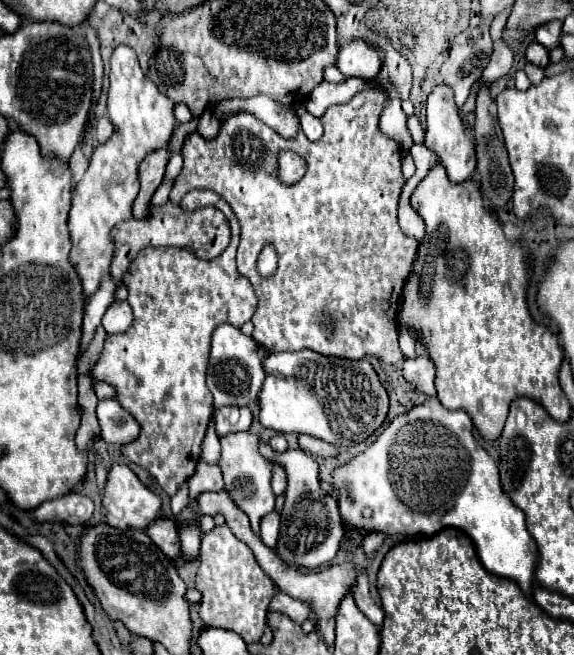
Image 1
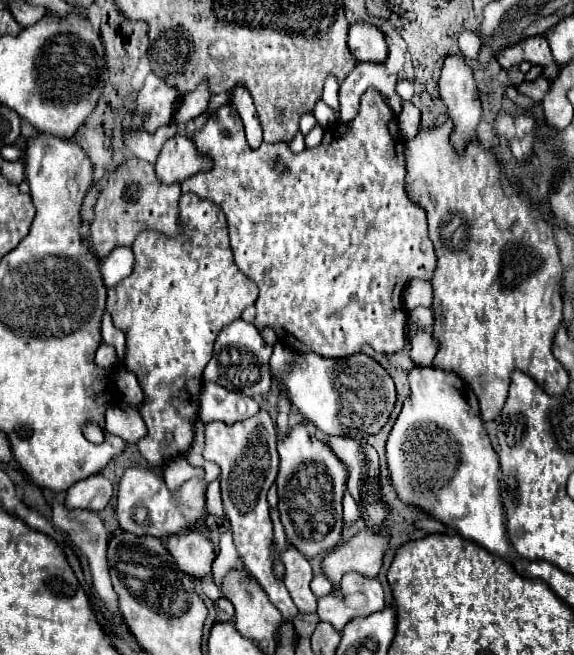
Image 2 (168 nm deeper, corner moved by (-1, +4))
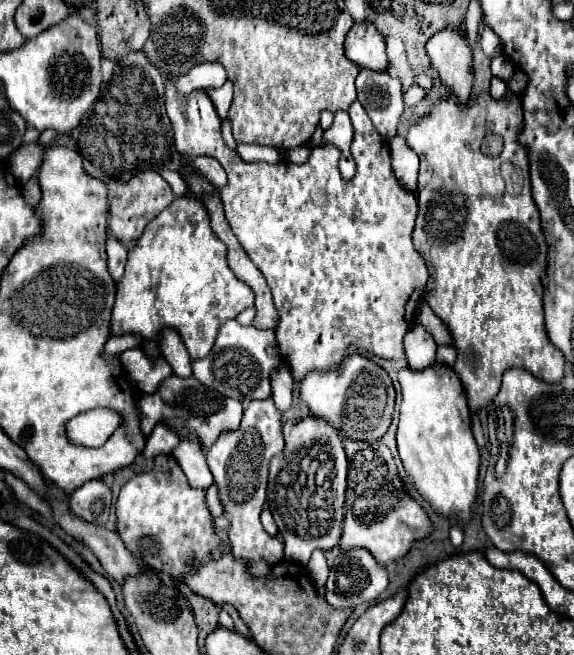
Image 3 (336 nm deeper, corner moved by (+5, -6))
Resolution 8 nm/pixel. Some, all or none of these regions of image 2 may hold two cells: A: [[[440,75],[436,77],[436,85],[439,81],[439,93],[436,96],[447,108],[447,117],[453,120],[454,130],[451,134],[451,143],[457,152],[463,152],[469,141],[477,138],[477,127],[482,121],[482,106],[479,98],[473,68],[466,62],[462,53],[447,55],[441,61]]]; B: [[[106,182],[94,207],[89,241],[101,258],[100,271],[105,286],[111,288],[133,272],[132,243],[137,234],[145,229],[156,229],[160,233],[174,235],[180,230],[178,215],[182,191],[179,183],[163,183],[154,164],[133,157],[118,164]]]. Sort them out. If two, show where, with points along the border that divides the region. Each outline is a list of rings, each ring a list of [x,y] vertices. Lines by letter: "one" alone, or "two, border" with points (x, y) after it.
A: one
B: two, border (131, 246), (116, 246), (101, 259)

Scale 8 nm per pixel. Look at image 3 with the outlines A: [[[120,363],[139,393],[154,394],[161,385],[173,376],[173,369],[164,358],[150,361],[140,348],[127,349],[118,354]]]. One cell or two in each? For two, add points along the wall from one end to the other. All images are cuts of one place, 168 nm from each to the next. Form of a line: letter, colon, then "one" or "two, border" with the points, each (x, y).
A: one

